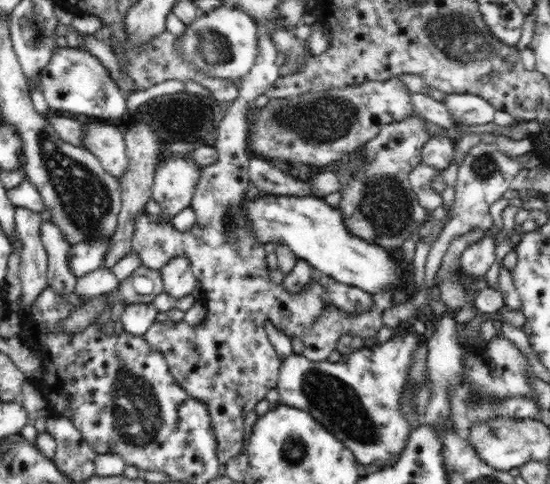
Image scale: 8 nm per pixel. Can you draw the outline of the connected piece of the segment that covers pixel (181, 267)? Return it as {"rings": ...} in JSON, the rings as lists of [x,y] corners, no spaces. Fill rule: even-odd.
{"rings":[[[185,256],[172,257],[161,269],[164,291],[176,302],[184,296],[192,295],[195,287],[195,274],[191,270],[191,262]]]}

